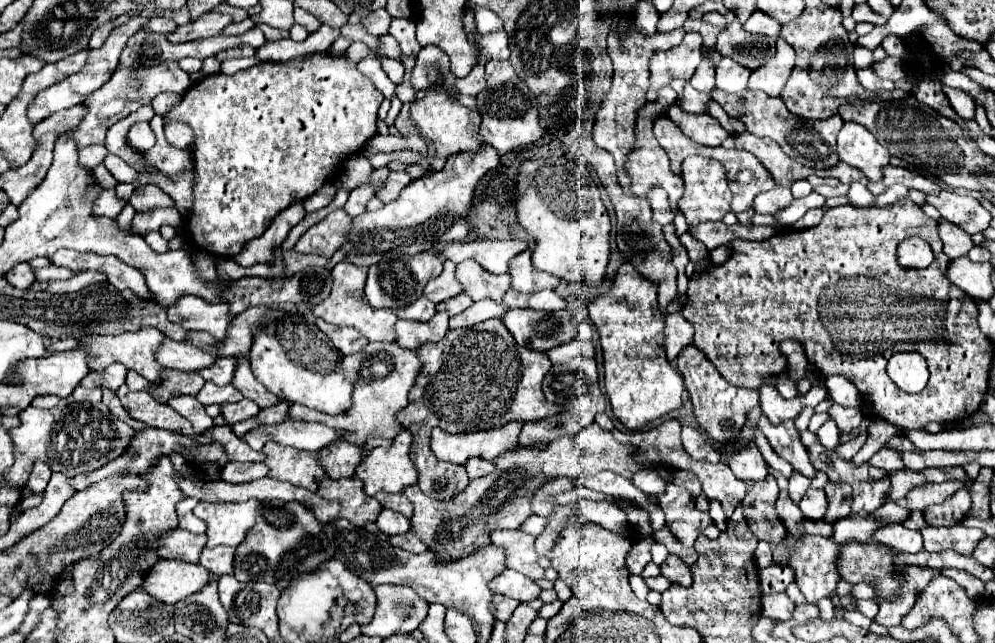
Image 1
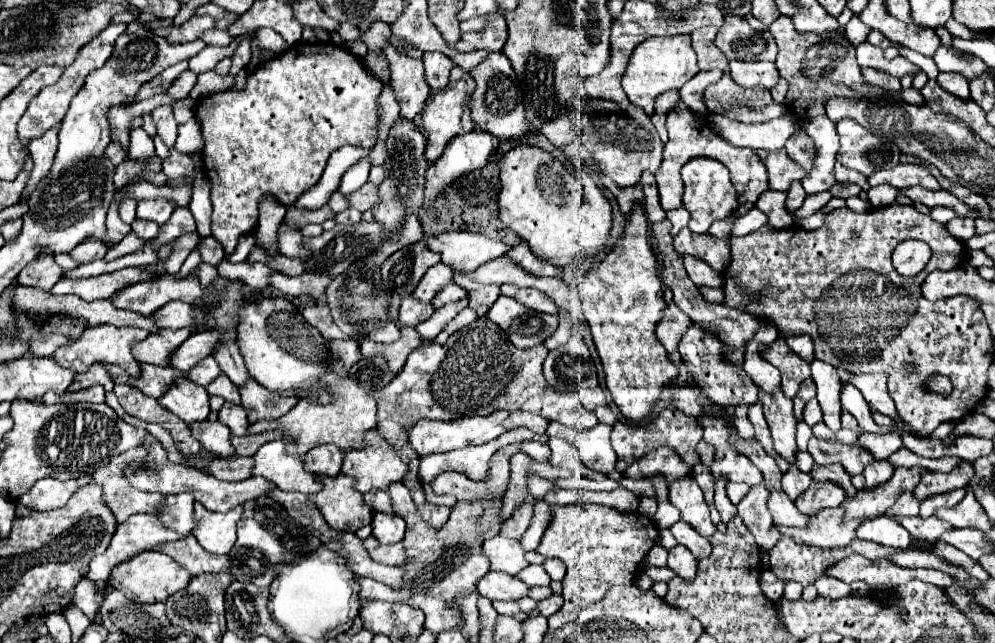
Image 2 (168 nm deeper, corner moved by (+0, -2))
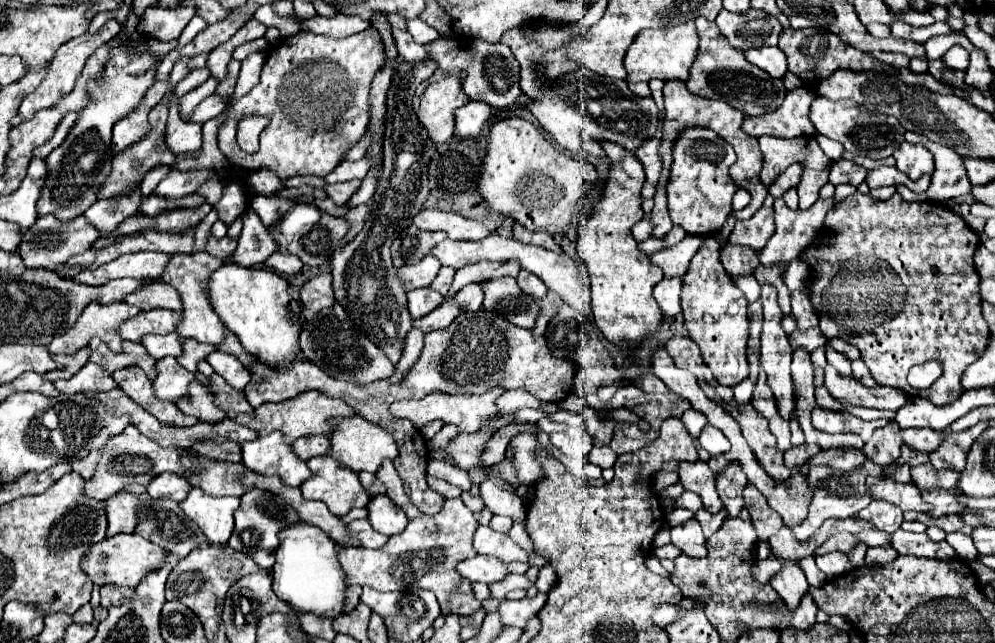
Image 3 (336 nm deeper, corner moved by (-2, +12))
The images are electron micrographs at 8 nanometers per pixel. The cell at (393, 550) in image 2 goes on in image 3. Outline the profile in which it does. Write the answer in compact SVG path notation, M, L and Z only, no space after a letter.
M353 520L347 524L347 530L365 548L381 548L387 542L387 536L375 532L367 520Z

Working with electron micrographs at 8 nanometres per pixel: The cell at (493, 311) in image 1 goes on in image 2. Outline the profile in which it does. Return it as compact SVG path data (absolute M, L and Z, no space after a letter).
M463 308L443 330L441 330L441 334L435 338L435 342L437 344L445 344L447 342L447 338L453 334L453 332L457 332L459 328L463 328L463 326L469 326L471 322L475 322L479 316L477 316L477 312L473 310L473 308Z

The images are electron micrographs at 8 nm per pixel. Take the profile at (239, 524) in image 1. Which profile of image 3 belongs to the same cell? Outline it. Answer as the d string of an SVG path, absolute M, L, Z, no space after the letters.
M193 488L189 496L179 502L181 510L197 522L201 532L213 544L227 544L233 532L233 512L239 506L239 498L235 496L209 496L203 490Z

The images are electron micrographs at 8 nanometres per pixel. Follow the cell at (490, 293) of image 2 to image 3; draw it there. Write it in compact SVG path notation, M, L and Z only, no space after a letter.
M467 284L453 298L449 298L449 302L459 306L463 312L477 312L481 308L481 300L483 290L477 284Z

